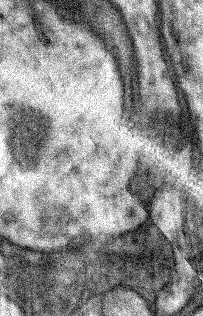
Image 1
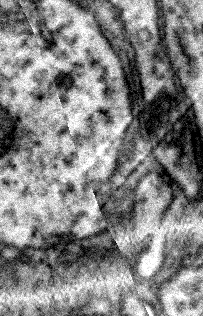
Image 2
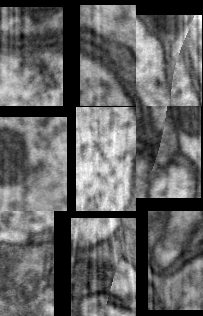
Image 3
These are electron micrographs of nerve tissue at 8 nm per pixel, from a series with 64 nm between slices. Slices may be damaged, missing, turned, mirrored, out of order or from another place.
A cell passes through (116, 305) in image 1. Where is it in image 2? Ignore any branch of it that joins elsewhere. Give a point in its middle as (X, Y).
(133, 309)

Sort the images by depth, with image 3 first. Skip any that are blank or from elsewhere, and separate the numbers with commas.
3, 1, 2

